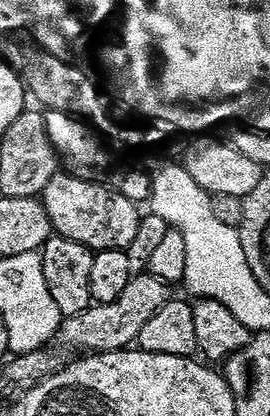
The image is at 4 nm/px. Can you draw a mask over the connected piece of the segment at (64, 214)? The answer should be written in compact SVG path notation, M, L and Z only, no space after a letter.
M60 170L49 181L49 186L45 186L41 199L45 214L49 214L54 235L81 242L81 246L90 248L94 253L124 251L131 245L133 238L137 238L137 226L141 219L140 205L125 198L125 194L108 188L106 184L82 180Z

